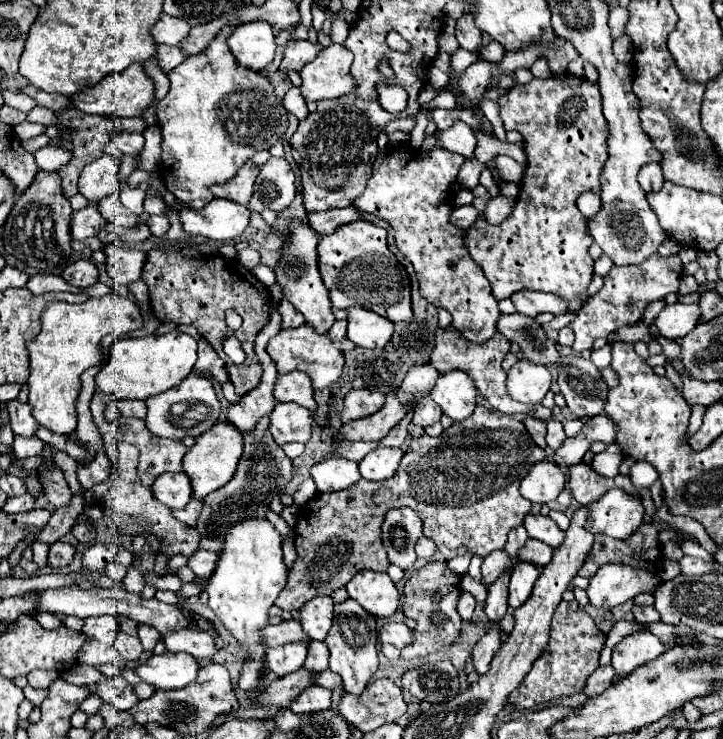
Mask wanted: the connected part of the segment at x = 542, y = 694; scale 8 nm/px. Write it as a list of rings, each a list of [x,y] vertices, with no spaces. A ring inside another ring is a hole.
[[[560,602],[552,618],[550,642],[546,650],[532,664],[532,670],[526,674],[522,684],[510,694],[508,702],[514,704],[516,710],[528,710],[528,708],[538,708],[544,702],[580,692],[586,686],[588,676],[598,668],[598,656],[604,642],[606,636],[596,628],[594,620],[584,610],[570,612],[568,602]]]

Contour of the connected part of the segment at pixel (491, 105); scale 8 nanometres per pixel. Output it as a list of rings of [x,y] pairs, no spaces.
[[[486,98],[486,100],[482,102],[482,106],[480,106],[480,108],[482,108],[484,116],[492,122],[492,128],[494,128],[496,138],[498,138],[498,140],[506,140],[506,130],[504,130],[502,118],[500,118],[500,106],[498,106],[498,102],[496,102],[496,100]]]

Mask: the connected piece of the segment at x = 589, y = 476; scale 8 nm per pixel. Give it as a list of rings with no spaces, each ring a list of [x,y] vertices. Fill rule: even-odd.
[[[580,462],[576,466],[570,468],[570,492],[574,496],[574,500],[578,500],[582,506],[590,506],[594,502],[598,502],[598,498],[602,494],[606,494],[608,490],[612,488],[620,488],[624,492],[630,492],[630,494],[640,494],[642,500],[644,500],[644,508],[650,516],[658,514],[658,508],[654,506],[654,500],[650,498],[650,492],[648,490],[638,490],[630,476],[616,476],[616,478],[606,478],[606,476],[600,476],[596,474],[588,464]]]

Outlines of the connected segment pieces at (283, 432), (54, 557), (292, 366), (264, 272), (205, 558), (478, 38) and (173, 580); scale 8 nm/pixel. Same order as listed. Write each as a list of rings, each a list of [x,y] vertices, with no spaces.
[[[278,404],[270,414],[270,432],[278,444],[308,442],[314,414],[298,404]]]
[[[60,540],[50,544],[48,566],[50,568],[66,568],[72,562],[74,552],[76,552],[76,548],[72,544],[66,544],[66,542],[60,542]]]
[[[337,320],[326,334],[318,334],[308,324],[298,326],[298,328],[280,330],[268,342],[266,352],[274,360],[278,374],[286,374],[286,372],[292,372],[292,370],[300,370],[300,372],[306,372],[310,376],[314,388],[332,386],[340,378],[340,374],[342,374],[345,353],[350,352],[354,348],[354,344],[346,336],[347,324],[347,320]]]
[[[259,265],[257,266],[252,273],[262,284],[266,287],[270,287],[272,284],[276,282],[276,275],[274,269],[267,265]]]
[[[198,550],[188,560],[188,564],[196,572],[196,576],[204,576],[204,578],[214,572],[216,562],[218,562],[218,552],[208,552],[208,550]]]
[[[464,14],[456,20],[456,32],[454,32],[458,44],[466,50],[478,48],[482,44],[482,32],[476,28],[472,14]]]
[[[146,572],[146,584],[152,584],[158,590],[172,590],[178,592],[178,588],[182,586],[182,580],[176,574],[168,574],[168,576],[156,576],[154,572]]]

